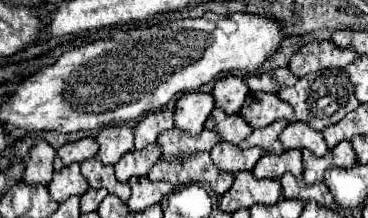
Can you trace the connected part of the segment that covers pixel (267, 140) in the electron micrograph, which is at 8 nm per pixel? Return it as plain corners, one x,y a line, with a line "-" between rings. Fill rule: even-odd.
275,121
271,125
263,127
263,129
255,129
243,145
245,147
257,145
257,147
263,147
263,151
267,151
267,153
277,153
279,155
279,153
285,151
281,141
279,141
279,133
285,129
285,125
287,125
287,121

